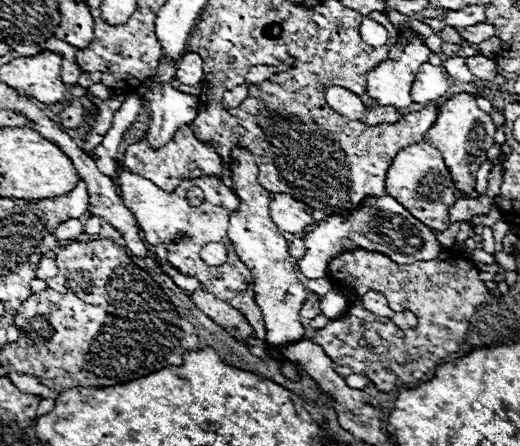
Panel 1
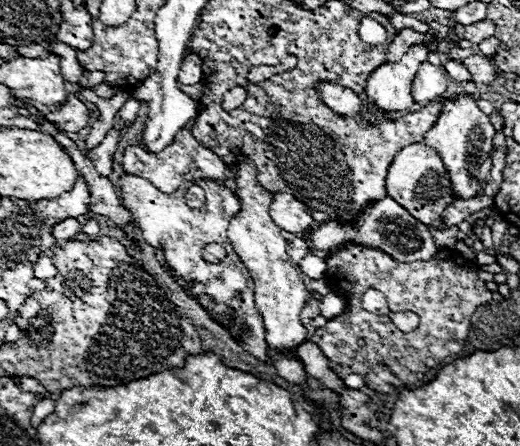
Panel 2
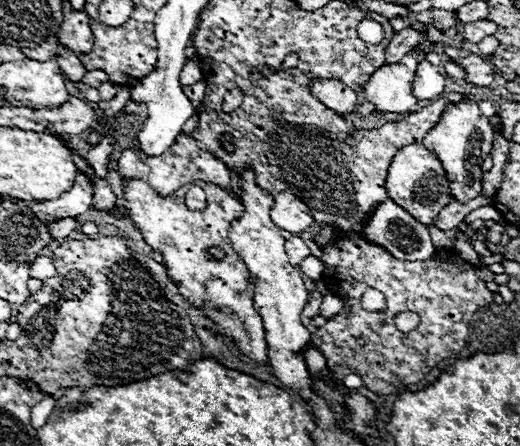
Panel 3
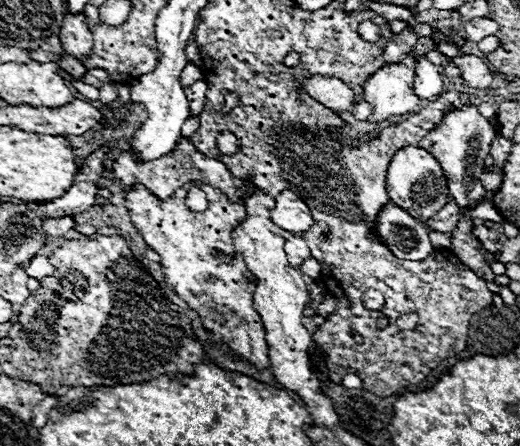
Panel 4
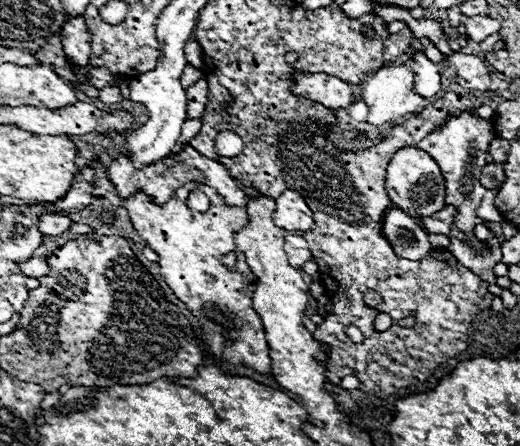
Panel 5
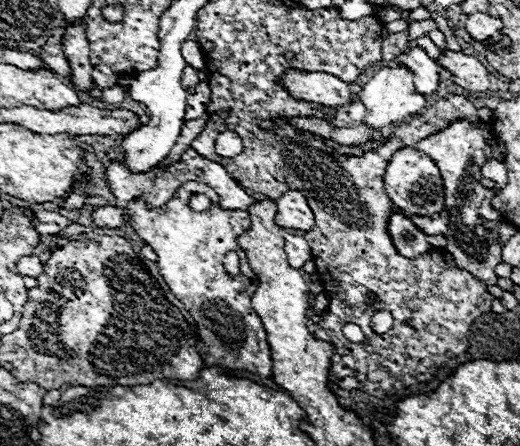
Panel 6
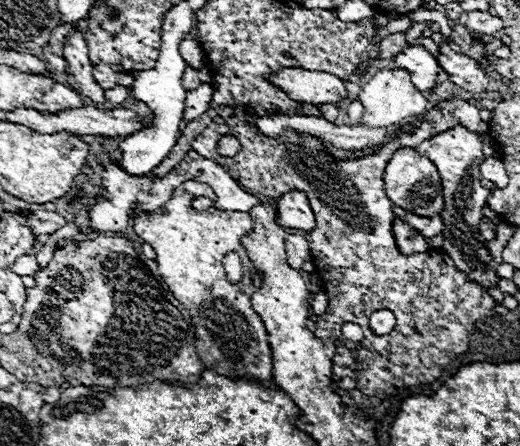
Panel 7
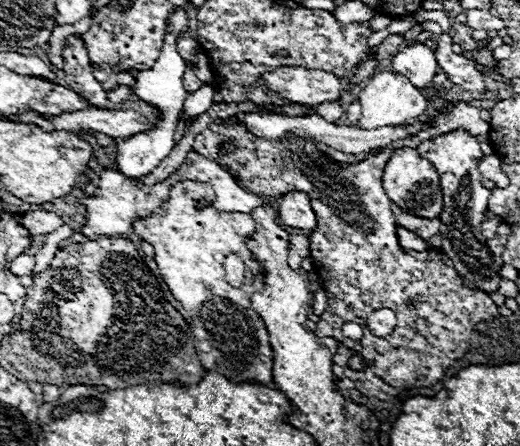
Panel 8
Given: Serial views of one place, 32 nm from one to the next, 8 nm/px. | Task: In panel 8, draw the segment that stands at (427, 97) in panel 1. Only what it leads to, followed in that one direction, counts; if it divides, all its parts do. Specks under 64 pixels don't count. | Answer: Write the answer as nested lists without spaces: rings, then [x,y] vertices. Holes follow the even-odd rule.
[[[412,44],[404,46],[392,58],[392,70],[404,74],[416,88],[424,90],[426,84],[438,74],[438,62],[426,44]]]

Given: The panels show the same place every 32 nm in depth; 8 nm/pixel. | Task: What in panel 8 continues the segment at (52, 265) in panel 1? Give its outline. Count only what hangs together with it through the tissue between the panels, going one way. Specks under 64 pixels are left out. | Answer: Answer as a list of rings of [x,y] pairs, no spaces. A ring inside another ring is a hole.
[[[20,254],[20,256],[16,256],[16,258],[10,262],[10,266],[8,266],[8,268],[10,268],[16,276],[24,276],[24,274],[30,274],[30,272],[32,272],[34,264],[36,264],[34,256]]]

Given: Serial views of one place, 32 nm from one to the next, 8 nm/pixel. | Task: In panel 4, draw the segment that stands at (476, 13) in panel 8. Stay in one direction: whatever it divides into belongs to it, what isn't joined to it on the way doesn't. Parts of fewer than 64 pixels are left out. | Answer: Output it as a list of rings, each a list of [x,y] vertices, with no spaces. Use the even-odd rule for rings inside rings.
[[[474,18],[474,20],[468,20],[468,22],[464,24],[466,40],[472,40],[472,42],[480,42],[480,40],[484,40],[486,36],[496,34],[498,28],[500,28],[498,22],[496,22],[496,20],[490,20],[490,18]]]

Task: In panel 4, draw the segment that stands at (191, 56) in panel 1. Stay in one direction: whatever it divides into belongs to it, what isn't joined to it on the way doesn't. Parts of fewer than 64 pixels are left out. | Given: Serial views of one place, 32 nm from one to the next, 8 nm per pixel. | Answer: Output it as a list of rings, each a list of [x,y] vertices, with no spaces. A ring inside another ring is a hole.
[[[188,62],[188,66],[184,66],[184,70],[182,70],[182,74],[180,74],[180,84],[186,88],[186,86],[192,86],[194,82],[198,82],[198,80],[202,80],[202,78],[204,78],[204,76],[202,76],[200,68],[194,66],[192,62]]]

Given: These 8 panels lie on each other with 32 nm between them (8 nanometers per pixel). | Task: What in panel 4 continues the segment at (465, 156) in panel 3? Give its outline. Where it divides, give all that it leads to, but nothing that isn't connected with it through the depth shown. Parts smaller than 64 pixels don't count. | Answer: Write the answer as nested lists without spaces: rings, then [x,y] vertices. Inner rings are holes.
[[[464,106],[460,110],[448,112],[444,120],[418,144],[424,146],[424,150],[428,150],[440,162],[444,176],[448,178],[448,202],[456,202],[460,208],[466,208],[484,198],[486,190],[480,184],[480,174],[484,170],[484,158],[490,152],[494,136],[494,126],[478,114],[478,108]]]

